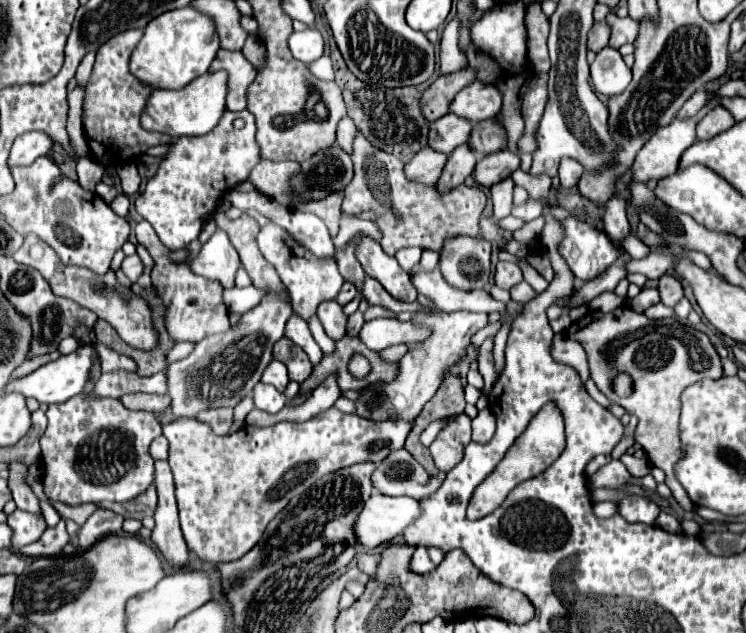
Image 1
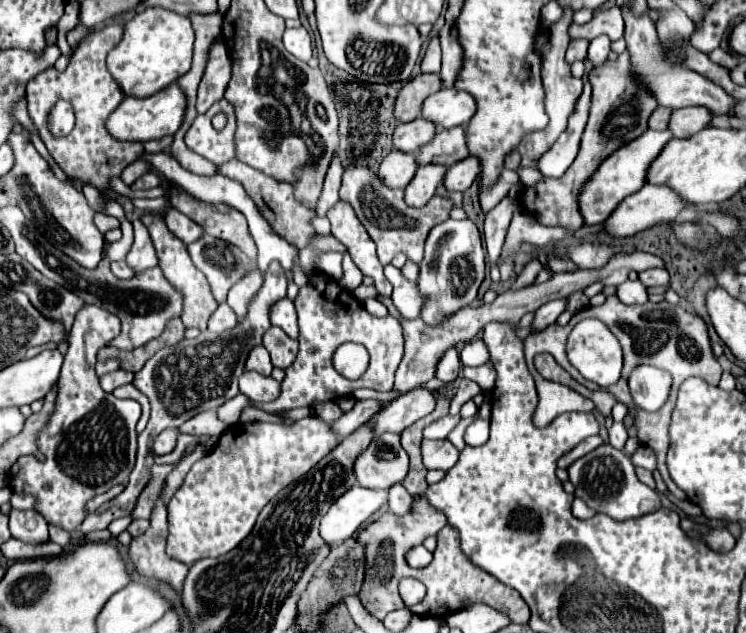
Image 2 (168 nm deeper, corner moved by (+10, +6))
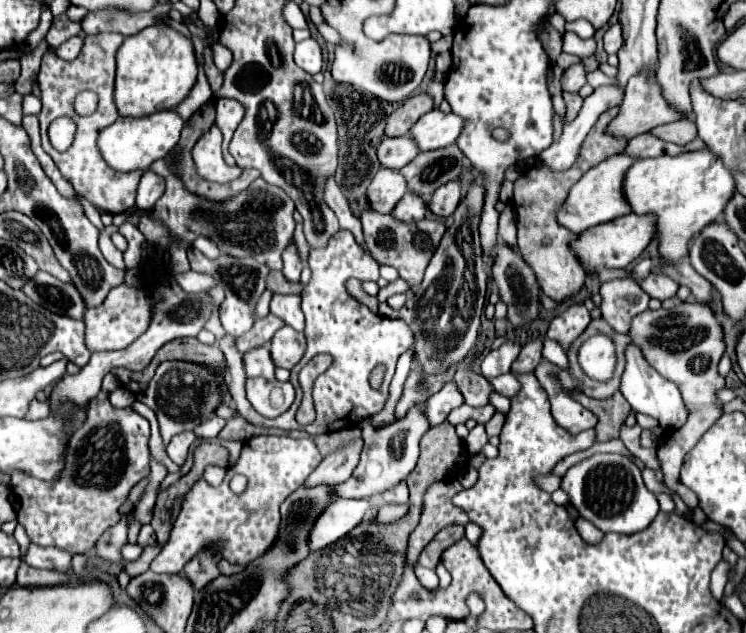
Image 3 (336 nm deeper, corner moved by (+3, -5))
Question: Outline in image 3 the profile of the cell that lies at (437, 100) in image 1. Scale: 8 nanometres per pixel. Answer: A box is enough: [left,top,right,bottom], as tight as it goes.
[385,92,433,136]

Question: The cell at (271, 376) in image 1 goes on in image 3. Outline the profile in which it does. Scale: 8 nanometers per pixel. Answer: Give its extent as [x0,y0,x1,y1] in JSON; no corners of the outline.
[243,348,275,380]

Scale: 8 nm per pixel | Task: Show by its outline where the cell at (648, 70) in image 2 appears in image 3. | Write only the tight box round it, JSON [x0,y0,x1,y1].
[609,68,685,140]

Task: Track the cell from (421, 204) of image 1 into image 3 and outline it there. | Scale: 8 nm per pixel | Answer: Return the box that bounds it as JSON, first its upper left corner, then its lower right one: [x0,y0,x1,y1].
[361,208,445,288]

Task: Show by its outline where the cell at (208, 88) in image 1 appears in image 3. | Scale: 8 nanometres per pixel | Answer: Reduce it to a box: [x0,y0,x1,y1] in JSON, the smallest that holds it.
[99,110,185,172]

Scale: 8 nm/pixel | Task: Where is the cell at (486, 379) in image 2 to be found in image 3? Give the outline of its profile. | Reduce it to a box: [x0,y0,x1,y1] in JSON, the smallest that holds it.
[489,372,521,398]

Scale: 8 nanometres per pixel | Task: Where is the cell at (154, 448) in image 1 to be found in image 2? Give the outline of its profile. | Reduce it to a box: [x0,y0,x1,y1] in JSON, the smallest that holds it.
[154,429,180,455]

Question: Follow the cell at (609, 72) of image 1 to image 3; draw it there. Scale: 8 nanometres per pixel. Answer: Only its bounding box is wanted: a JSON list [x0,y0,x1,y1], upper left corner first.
[603,24,623,54]

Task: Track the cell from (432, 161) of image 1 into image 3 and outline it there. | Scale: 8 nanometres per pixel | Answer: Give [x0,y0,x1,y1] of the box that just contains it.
[367,168,407,214]

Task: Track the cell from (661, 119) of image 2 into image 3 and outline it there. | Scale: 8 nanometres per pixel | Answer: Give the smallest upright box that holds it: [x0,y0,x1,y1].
[625,132,706,158]

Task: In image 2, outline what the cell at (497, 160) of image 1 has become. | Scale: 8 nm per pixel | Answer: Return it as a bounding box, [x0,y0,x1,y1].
[442,157,480,191]

